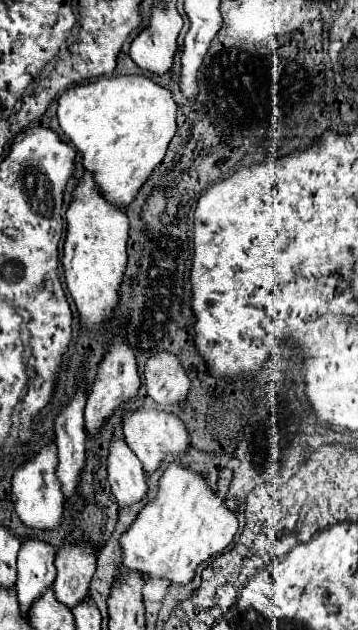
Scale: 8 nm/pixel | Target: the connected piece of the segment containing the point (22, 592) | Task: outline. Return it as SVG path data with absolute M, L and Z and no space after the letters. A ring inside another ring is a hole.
M25 539L17 557L17 593L21 611L29 611L33 601L55 581L55 547L39 539Z

